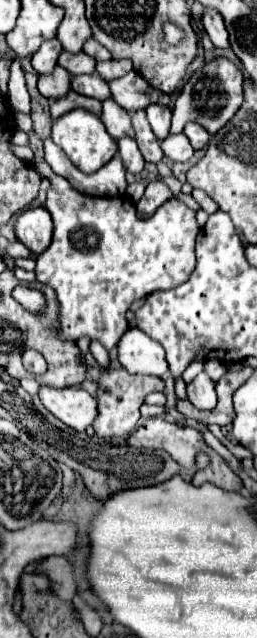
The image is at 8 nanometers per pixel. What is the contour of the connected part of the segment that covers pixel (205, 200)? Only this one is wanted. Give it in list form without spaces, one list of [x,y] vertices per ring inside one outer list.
[[[193,190],[193,198],[197,200],[197,204],[199,204],[207,214],[213,214],[213,212],[219,210],[219,206],[217,206],[203,190]]]

